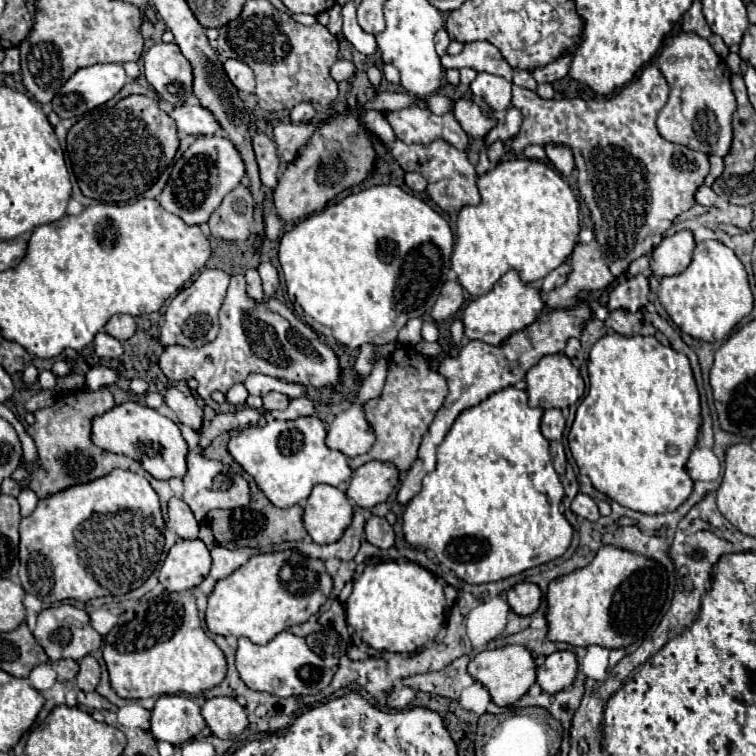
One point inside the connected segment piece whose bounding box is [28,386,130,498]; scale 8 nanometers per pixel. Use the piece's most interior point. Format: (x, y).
(62, 431)

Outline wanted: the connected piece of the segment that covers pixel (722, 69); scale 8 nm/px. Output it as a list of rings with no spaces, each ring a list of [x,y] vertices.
[[[680,32],[666,40],[656,62],[670,88],[670,98],[656,120],[660,136],[708,156],[726,156],[732,146],[730,122],[736,110],[736,98],[730,88],[730,70],[724,60],[712,50],[708,40],[694,32]]]

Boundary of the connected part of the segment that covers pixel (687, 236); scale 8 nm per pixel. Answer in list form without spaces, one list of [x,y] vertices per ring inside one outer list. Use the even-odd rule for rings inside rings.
[[[684,230],[674,236],[662,238],[662,242],[654,248],[650,258],[650,270],[654,276],[676,276],[688,268],[692,262],[692,250],[696,242],[692,238],[692,232]]]

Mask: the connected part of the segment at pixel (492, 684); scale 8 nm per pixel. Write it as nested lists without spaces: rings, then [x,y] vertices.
[[[512,644],[512,646],[484,650],[476,654],[474,660],[468,664],[468,672],[472,678],[476,678],[488,688],[492,700],[498,706],[510,706],[516,700],[520,700],[530,690],[530,686],[536,682],[536,660],[528,648]]]

